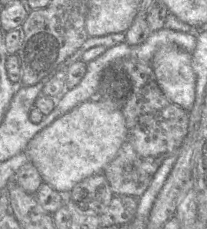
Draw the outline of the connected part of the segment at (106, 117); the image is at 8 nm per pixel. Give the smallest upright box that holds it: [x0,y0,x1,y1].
[25,99,127,195]

